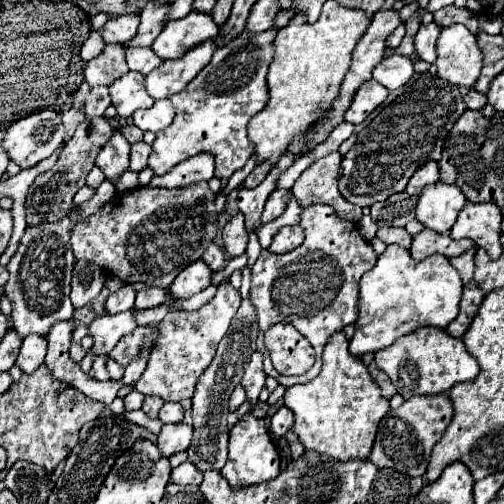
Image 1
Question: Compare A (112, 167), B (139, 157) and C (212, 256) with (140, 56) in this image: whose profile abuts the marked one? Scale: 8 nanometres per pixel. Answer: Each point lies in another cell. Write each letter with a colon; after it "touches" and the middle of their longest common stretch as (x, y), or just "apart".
A: apart
B: apart
C: apart

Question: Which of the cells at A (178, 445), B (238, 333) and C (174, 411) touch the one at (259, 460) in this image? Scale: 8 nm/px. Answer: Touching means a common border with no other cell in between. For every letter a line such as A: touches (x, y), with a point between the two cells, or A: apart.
A: apart
B: touches (227, 450)
C: apart

